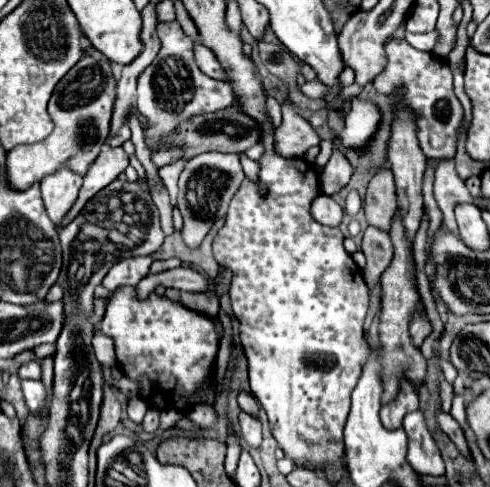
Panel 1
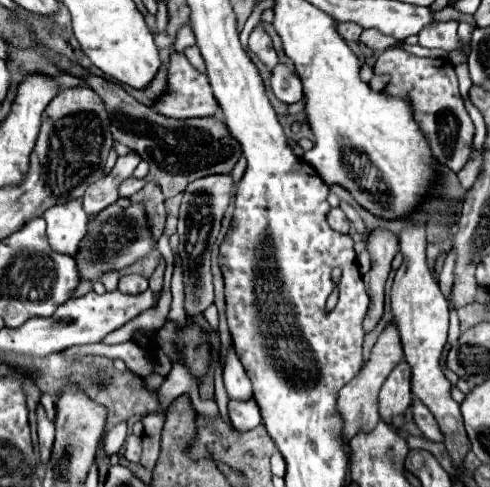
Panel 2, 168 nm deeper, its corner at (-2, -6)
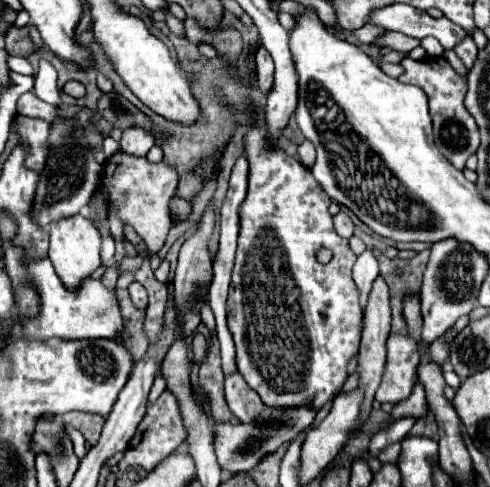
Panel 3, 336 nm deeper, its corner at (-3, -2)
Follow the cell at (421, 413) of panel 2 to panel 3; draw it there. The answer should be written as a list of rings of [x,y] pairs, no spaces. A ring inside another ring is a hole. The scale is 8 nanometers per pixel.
[[[417,382],[413,386],[413,392],[409,398],[405,398],[403,402],[397,402],[391,410],[391,422],[399,420],[399,418],[407,418],[407,416],[415,416],[415,418],[423,418],[427,416],[427,400],[425,400],[425,390],[423,386]]]

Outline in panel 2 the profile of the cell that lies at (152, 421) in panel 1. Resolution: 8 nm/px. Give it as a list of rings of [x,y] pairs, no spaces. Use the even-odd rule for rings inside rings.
[[[130,434],[128,440],[126,440],[124,456],[126,456],[130,462],[138,462],[138,460],[140,460],[140,454],[142,454],[142,436]]]

